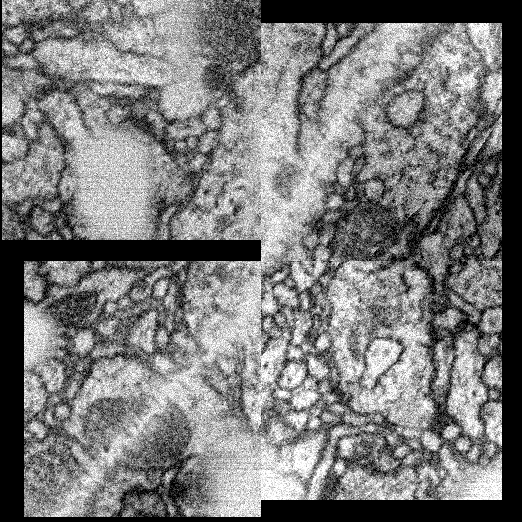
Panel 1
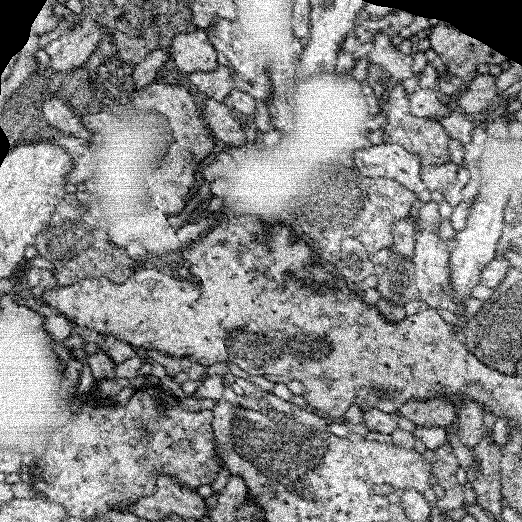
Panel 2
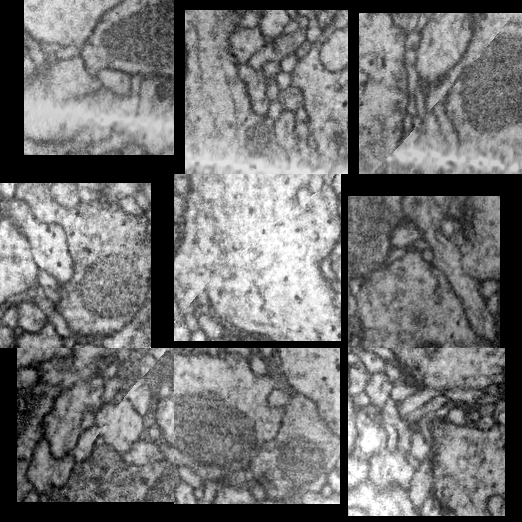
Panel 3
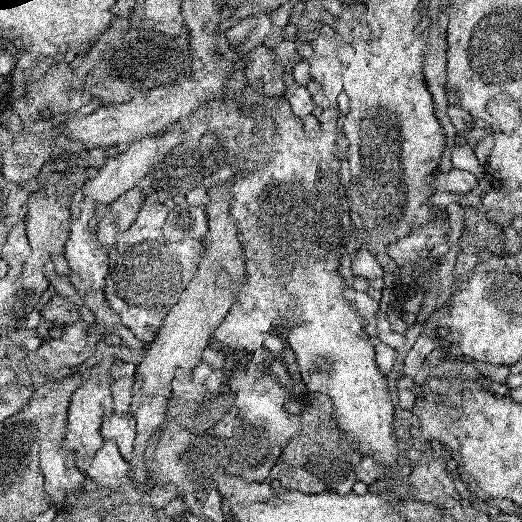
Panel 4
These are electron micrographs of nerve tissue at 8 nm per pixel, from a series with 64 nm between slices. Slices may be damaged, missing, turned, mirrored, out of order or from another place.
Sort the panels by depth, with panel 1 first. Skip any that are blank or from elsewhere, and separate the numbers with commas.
1, 3, 2, 4

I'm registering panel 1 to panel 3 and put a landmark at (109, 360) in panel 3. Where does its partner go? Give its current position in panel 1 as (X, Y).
(68, 313)

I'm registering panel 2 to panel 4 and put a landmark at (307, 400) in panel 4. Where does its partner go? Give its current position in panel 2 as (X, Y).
(133, 261)

